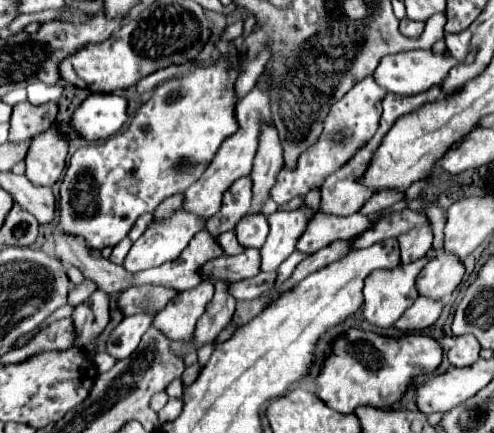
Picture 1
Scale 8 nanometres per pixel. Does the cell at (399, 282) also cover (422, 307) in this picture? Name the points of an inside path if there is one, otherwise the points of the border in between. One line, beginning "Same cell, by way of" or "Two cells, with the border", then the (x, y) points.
Two cells, with the border (394, 327), (397, 320), (409, 309), (409, 306), (413, 305), (413, 302), (420, 295)

